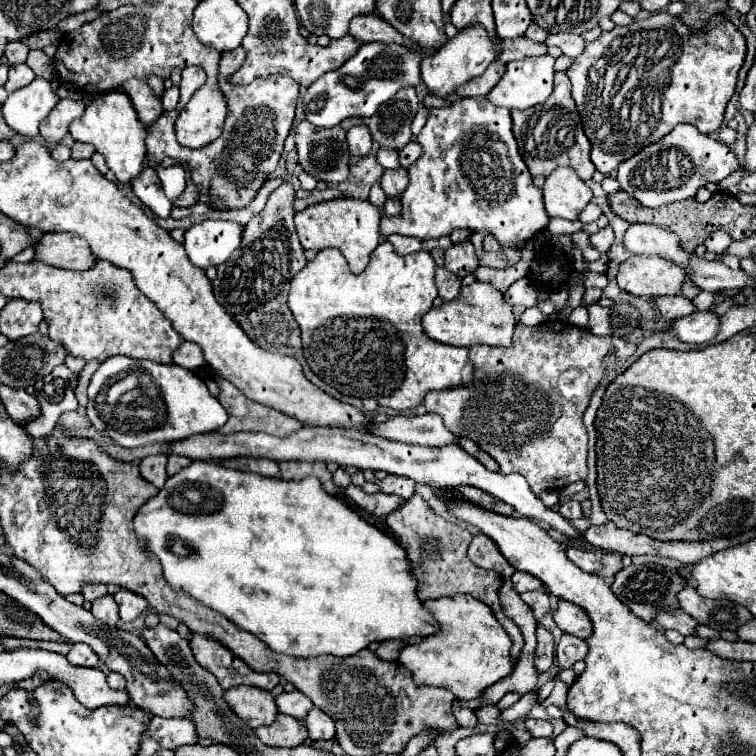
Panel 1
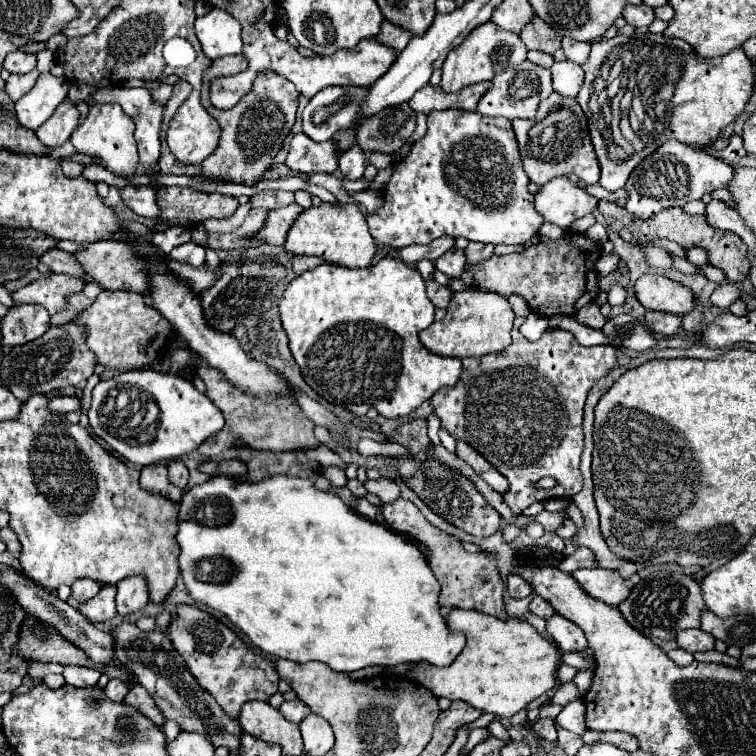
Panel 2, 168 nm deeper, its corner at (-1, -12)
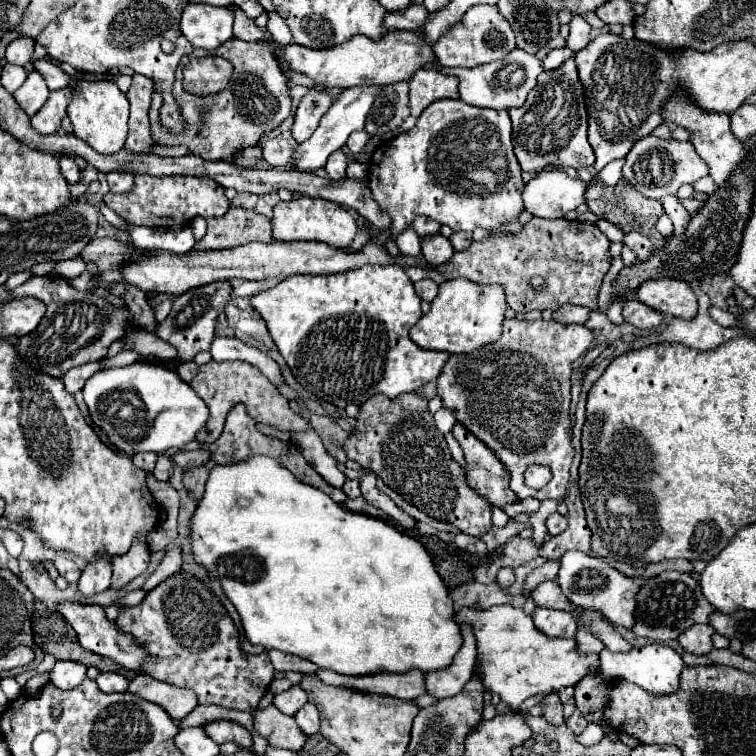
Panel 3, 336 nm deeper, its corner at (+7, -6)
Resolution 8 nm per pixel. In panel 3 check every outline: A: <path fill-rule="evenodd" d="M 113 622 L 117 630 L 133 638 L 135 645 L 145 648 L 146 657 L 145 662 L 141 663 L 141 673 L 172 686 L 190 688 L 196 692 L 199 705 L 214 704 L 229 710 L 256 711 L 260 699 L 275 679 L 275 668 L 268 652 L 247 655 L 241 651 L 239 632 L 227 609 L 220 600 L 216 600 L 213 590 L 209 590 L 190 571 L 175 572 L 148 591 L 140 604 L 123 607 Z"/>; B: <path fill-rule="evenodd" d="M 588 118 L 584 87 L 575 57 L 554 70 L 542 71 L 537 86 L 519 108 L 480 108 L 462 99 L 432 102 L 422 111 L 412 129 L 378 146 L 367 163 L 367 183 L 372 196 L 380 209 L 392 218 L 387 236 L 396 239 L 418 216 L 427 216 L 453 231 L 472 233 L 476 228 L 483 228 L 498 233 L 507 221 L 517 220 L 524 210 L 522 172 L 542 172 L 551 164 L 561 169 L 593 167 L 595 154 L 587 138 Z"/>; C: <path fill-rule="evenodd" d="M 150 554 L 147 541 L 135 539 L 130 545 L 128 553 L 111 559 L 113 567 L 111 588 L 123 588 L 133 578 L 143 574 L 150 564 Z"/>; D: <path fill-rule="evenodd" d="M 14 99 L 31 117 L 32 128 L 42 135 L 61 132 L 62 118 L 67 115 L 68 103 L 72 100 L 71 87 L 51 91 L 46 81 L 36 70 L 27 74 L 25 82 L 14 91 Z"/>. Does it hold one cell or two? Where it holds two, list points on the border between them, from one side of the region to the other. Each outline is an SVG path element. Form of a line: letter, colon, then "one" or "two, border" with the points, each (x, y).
A: one
B: two, border (509, 110), (508, 115), (512, 127), (512, 150), (519, 167), (523, 171)
C: one
D: two, border (50, 90), (41, 108), (31, 117)

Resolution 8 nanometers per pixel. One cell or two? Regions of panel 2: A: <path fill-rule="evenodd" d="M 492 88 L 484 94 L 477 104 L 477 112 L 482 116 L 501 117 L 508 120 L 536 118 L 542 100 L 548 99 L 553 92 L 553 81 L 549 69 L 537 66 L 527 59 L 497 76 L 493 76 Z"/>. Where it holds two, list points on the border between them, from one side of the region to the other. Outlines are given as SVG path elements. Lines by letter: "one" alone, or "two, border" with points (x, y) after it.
A: one

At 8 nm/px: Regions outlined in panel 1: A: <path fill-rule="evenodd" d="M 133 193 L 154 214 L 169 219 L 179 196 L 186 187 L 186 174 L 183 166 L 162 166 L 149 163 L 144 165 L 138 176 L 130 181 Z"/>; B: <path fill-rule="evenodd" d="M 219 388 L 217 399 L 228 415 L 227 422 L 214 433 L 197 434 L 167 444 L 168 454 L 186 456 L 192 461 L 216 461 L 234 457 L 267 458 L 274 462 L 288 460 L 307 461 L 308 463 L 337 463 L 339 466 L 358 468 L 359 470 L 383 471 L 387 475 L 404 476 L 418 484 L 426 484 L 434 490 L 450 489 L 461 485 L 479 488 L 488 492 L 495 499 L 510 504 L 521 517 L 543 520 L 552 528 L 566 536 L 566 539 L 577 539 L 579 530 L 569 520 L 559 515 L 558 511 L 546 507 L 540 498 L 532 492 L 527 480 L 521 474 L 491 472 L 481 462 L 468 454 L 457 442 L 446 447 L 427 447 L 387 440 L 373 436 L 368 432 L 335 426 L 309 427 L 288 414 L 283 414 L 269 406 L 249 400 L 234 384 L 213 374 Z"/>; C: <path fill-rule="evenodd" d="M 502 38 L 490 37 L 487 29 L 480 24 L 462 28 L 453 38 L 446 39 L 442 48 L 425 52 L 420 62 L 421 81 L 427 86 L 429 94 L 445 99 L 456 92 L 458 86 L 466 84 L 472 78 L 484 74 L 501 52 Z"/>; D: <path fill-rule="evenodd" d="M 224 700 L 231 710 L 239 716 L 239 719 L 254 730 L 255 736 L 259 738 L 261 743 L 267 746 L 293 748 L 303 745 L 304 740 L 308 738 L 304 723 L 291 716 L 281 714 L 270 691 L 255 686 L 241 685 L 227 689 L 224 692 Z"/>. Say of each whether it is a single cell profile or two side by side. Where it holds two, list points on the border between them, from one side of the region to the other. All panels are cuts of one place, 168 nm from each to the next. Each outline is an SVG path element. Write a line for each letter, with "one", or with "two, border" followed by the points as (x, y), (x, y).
A: two, border (153, 166), (164, 194), (173, 201)
B: two, border (304, 426), (283, 437), (264, 432), (243, 430), (227, 435), (214, 433)
C: one
D: two, border (279, 712), (272, 723), (260, 725), (254, 731)

